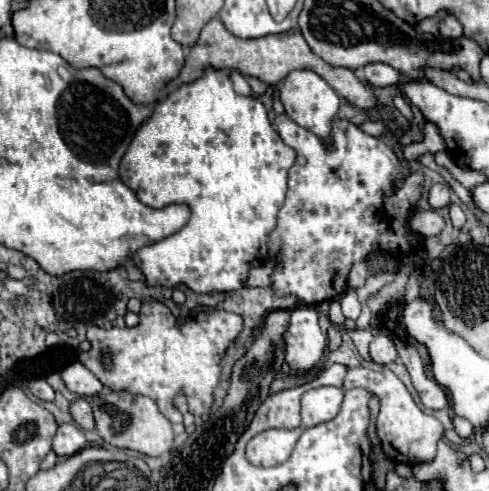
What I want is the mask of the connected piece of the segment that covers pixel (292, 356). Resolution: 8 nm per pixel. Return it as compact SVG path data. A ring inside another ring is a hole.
M296 306L292 310L286 334L286 362L294 370L314 368L326 352L326 336L318 326L314 306Z

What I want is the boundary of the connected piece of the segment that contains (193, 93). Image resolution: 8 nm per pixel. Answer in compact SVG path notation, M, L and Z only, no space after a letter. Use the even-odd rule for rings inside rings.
M206 68L200 78L196 78L192 82L180 86L178 90L170 92L164 100L156 102L152 116L136 130L136 134L132 138L132 144L130 144L128 152L124 154L124 158L120 162L118 174L120 174L120 180L138 196L138 200L142 204L146 204L150 208L158 208L158 210L160 208L166 208L170 204L184 204L184 206L190 208L190 220L178 232L174 232L172 236L168 236L168 238L164 238L160 242L154 242L152 246L144 246L144 248L136 250L130 256L132 262L144 274L146 286L166 286L166 288L186 286L186 288L190 288L196 294L216 294L216 292L218 294L228 294L228 292L234 292L234 290L244 288L252 266L262 266L268 260L268 236L276 228L276 214L282 208L284 196L286 196L286 176L288 176L288 170L294 164L294 160L296 160L294 150L290 146L286 146L282 142L282 138L272 130L270 120L268 120L268 112L266 112L264 104L260 102L260 98L236 94L234 88L232 88L232 80L230 80L230 76L228 76L226 70Z

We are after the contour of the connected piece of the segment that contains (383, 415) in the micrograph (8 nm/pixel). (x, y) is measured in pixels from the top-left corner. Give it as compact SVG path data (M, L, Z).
M356 366L356 368L348 368L344 382L350 384L350 386L366 388L374 396L380 398L382 406L380 406L376 428L378 428L378 436L380 436L380 442L382 442L381 448L392 462L416 464L416 462L428 462L428 460L434 458L436 444L442 438L444 428L434 416L424 414L418 408L418 404L414 402L414 398L410 396L406 386L402 384L402 380L394 372L390 372L386 368L382 372L376 372L376 370L364 368L364 366Z

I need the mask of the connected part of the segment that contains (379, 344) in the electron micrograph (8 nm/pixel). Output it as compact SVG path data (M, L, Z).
M376 336L372 342L370 342L370 356L376 364L392 364L398 354L396 354L396 348L394 348L394 342L388 338L388 336Z

